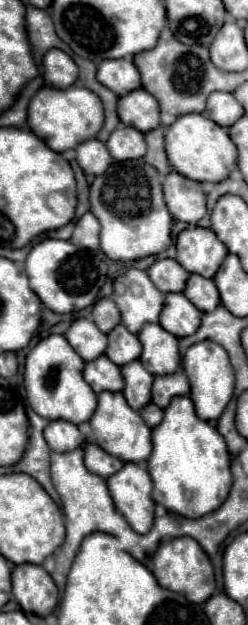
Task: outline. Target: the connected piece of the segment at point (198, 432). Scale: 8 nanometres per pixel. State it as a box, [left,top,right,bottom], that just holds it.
[148,397,232,519]

